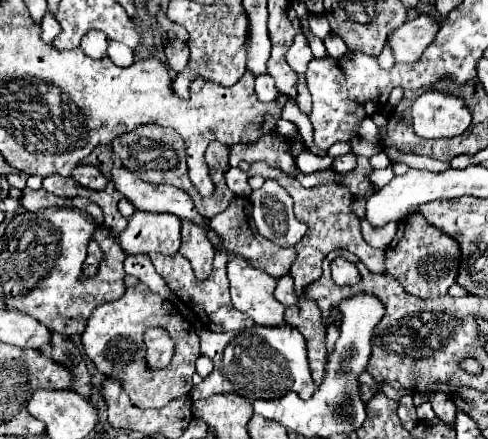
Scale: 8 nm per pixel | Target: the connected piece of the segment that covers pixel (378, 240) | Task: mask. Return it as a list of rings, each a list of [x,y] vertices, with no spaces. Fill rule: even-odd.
[[[366,218],[360,220],[360,227],[364,240],[370,247],[378,247],[378,249],[386,249],[392,241],[392,237],[396,235],[396,229],[398,229],[398,221],[392,221],[388,223],[386,227],[375,228]]]

